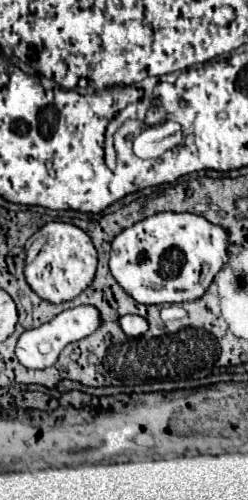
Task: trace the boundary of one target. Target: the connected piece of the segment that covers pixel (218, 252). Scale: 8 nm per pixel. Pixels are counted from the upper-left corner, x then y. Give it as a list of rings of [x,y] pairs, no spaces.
[[[162,212],[144,218],[142,222],[136,222],[134,226],[122,230],[114,238],[110,252],[110,272],[114,280],[140,304],[186,302],[186,300],[196,300],[206,292],[212,278],[226,262],[226,250],[228,250],[228,236],[224,228],[210,224],[204,216],[188,214],[188,212],[184,214]]]

